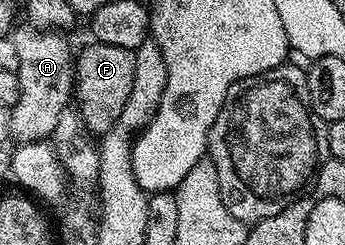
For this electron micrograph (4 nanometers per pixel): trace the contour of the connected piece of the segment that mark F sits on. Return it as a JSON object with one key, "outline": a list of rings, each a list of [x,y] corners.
{"outline":[[[90,44],[75,57],[75,101],[90,134],[104,135],[119,115],[123,115],[127,95],[131,95],[131,83],[135,83],[135,52],[123,47]]]}

